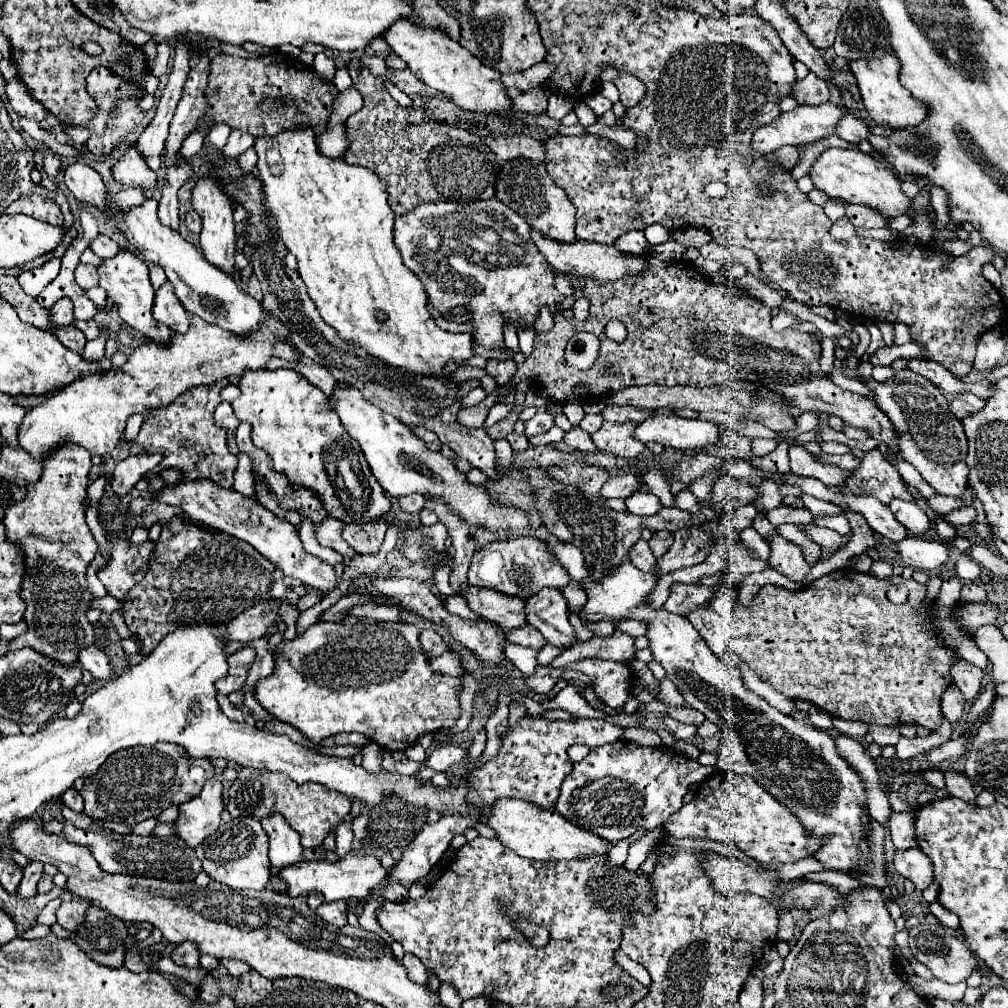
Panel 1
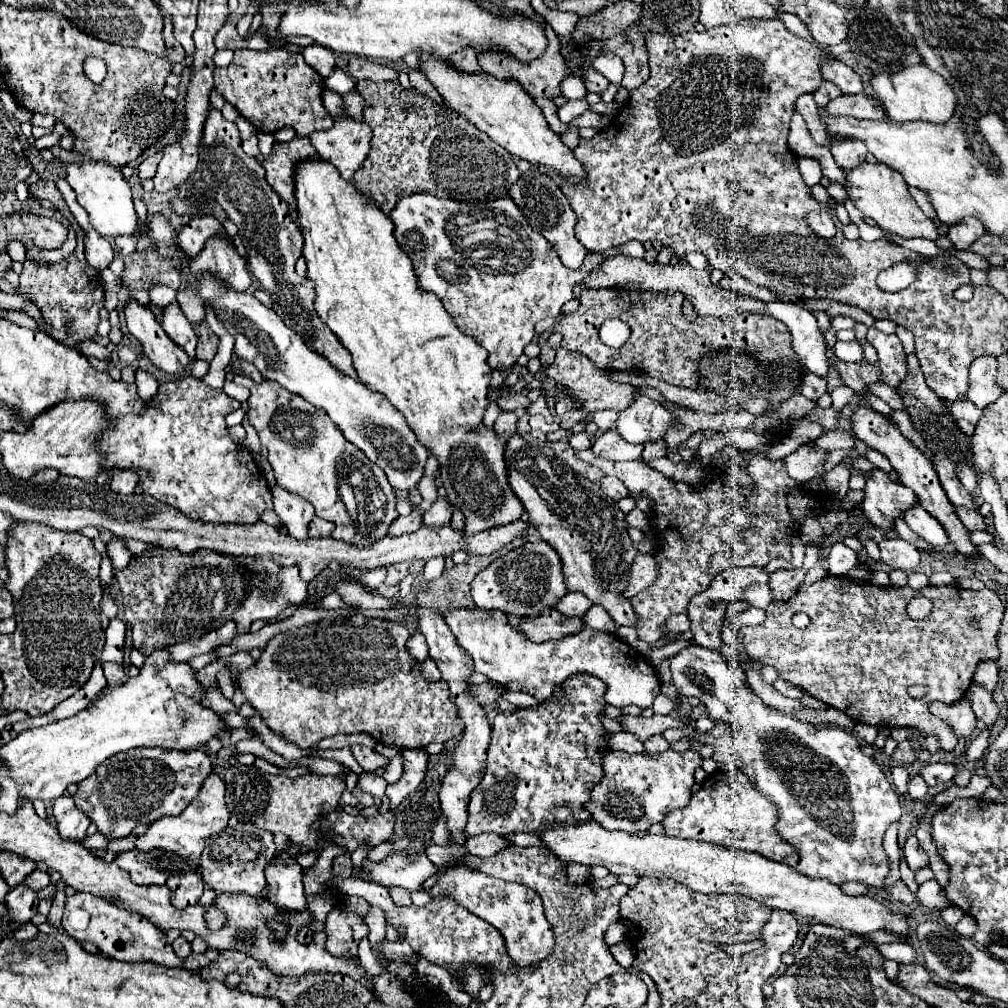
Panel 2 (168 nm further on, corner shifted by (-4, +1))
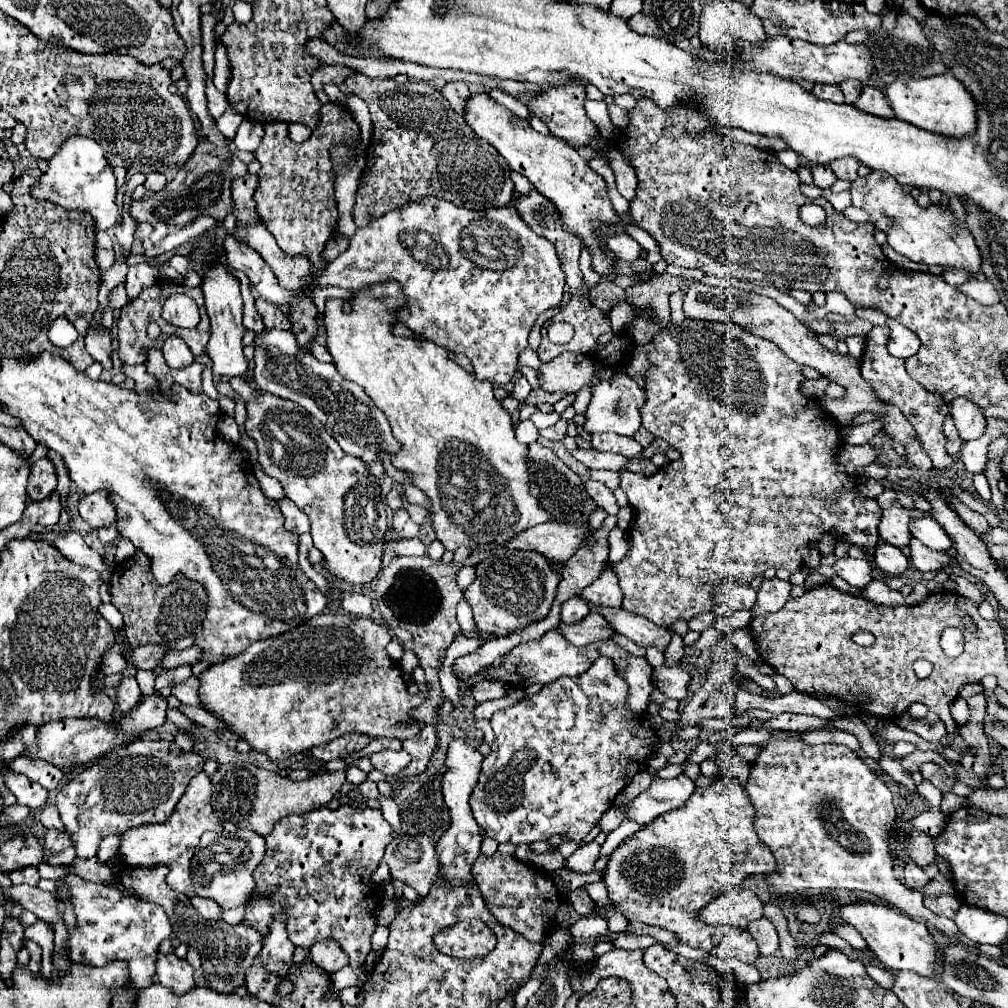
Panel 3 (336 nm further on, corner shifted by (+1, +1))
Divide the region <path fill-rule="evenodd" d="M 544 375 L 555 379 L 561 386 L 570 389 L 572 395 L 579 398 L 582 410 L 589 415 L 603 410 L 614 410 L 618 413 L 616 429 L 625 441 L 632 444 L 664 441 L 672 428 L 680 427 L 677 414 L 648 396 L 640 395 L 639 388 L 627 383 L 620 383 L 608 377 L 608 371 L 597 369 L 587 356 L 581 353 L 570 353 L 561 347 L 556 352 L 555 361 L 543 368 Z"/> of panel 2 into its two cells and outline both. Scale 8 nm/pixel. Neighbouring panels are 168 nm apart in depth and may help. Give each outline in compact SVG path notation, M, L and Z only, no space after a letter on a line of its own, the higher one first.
M562 347L557 350L553 364L544 367L543 371L546 377L555 379L561 386L570 389L572 395L577 396L582 403L582 410L589 415L608 409L617 411L617 413L622 412L632 406L633 401L636 401L637 396L640 396L638 387L611 380L608 377L608 371L597 369L587 356L581 353L570 353Z
M637 396L632 406L618 413L616 429L632 444L664 441L672 428L680 427L677 414L648 396Z

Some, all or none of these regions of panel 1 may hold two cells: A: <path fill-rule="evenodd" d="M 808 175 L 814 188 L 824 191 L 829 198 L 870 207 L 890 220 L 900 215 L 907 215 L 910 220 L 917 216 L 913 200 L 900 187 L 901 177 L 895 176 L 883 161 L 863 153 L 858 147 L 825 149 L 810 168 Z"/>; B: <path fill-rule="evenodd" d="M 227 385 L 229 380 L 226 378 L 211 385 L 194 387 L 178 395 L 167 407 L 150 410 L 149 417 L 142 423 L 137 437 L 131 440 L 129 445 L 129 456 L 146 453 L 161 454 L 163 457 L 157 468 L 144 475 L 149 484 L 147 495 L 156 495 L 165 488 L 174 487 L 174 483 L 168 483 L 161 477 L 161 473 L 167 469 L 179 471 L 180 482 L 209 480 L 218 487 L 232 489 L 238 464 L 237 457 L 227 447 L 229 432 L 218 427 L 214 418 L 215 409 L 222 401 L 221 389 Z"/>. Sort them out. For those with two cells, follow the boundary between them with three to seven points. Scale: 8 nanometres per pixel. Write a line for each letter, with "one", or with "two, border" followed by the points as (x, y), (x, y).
A: one
B: one

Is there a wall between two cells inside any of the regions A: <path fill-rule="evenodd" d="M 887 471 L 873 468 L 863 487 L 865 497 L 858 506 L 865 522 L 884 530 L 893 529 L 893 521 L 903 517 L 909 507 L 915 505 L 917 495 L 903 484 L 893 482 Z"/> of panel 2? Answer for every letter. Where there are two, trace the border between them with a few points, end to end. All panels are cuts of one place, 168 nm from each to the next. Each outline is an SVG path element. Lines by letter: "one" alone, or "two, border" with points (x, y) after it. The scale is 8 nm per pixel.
A: one

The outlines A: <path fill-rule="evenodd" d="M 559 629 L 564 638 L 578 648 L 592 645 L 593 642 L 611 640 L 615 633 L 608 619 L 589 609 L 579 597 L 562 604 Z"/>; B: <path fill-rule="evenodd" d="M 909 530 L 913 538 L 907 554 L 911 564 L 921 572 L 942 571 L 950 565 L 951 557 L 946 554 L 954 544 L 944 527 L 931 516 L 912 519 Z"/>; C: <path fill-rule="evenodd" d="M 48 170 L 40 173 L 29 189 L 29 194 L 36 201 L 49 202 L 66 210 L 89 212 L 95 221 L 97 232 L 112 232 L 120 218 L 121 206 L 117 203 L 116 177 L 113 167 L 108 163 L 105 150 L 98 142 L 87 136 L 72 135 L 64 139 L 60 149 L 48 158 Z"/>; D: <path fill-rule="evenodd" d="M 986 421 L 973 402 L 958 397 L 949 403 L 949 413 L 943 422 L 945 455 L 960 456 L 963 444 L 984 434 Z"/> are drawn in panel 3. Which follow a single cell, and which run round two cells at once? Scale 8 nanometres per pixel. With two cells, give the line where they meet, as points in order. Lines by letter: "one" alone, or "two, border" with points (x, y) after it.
A: two, border (592, 610), (575, 624), (561, 623)
B: two, border (913, 538), (915, 537), (930, 549), (946, 552)
C: one
D: two, border (949, 412), (955, 430), (964, 442)

